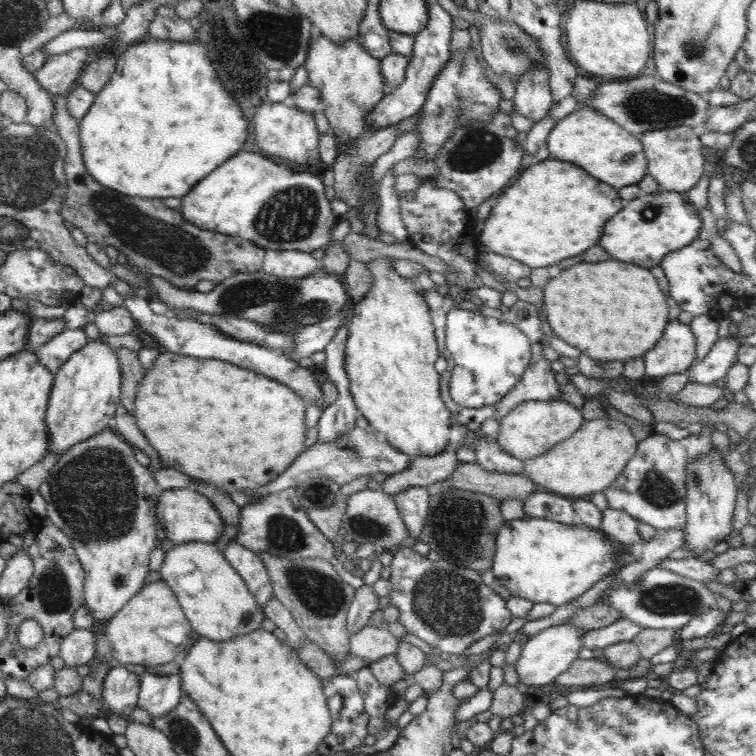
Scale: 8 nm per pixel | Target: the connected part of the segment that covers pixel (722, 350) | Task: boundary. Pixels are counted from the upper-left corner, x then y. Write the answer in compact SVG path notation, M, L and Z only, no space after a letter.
M734 336L715 341L707 357L694 363L688 369L689 382L717 384L726 378L731 366L737 363L740 340Z

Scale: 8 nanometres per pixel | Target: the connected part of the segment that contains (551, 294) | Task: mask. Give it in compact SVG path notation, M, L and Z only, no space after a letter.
M616 260L598 264L574 264L562 269L558 278L548 280L543 291L543 310L555 336L594 361L643 359L644 354L656 345L669 322L666 296L660 292L656 278L648 270Z

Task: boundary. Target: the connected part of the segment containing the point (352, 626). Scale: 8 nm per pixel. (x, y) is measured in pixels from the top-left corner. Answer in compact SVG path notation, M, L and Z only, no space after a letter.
M364 584L362 588L354 590L354 598L348 608L347 623L348 634L356 634L362 630L372 613L379 608L379 599L375 594L375 588L370 584Z

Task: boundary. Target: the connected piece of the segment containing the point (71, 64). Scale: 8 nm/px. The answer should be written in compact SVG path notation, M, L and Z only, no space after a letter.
M75 48L64 54L52 55L38 70L33 71L40 85L53 96L65 96L77 84L84 66L93 54L91 48Z

